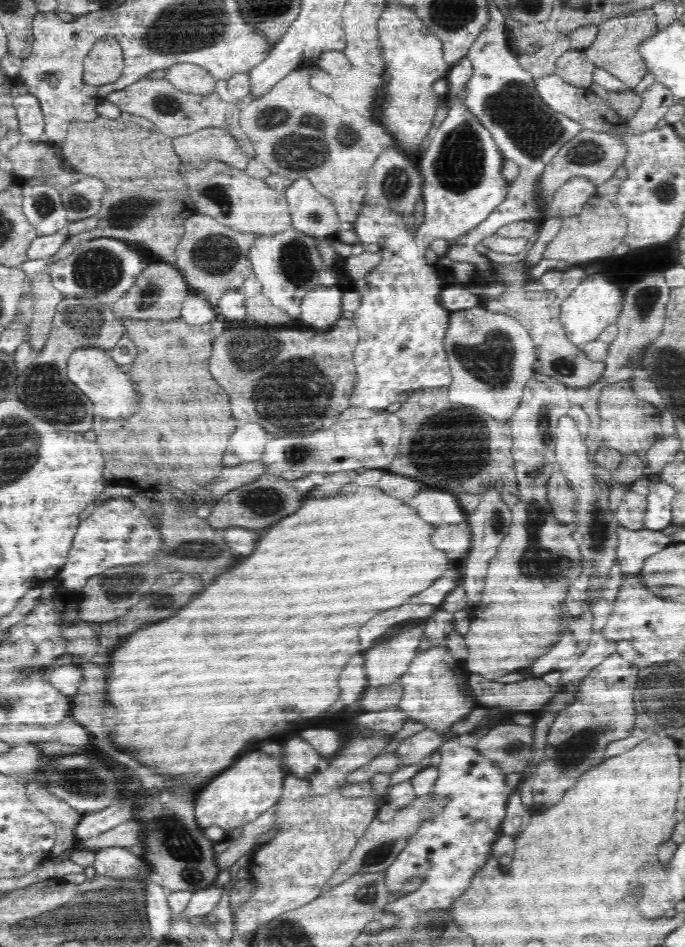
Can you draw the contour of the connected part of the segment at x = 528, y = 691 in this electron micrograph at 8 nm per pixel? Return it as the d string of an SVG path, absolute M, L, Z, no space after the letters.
M470 674L468 684L474 698L486 706L500 706L510 710L540 710L552 696L552 688L540 678L530 678L514 684L490 682L480 674Z

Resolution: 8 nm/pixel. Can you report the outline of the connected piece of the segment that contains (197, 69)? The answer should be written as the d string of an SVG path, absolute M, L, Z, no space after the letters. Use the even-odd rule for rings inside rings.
M180 63L164 69L165 79L178 90L190 94L207 95L214 92L216 79L201 66L192 63Z

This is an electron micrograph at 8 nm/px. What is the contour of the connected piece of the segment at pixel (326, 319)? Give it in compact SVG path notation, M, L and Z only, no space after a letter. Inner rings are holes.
M318 284L302 298L302 314L297 322L304 322L316 330L328 330L342 318L340 306L342 290Z

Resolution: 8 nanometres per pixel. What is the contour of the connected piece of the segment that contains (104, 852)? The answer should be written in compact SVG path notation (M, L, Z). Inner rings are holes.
M126 847L103 848L95 852L96 874L115 879L137 879L144 874L146 862L134 856Z

